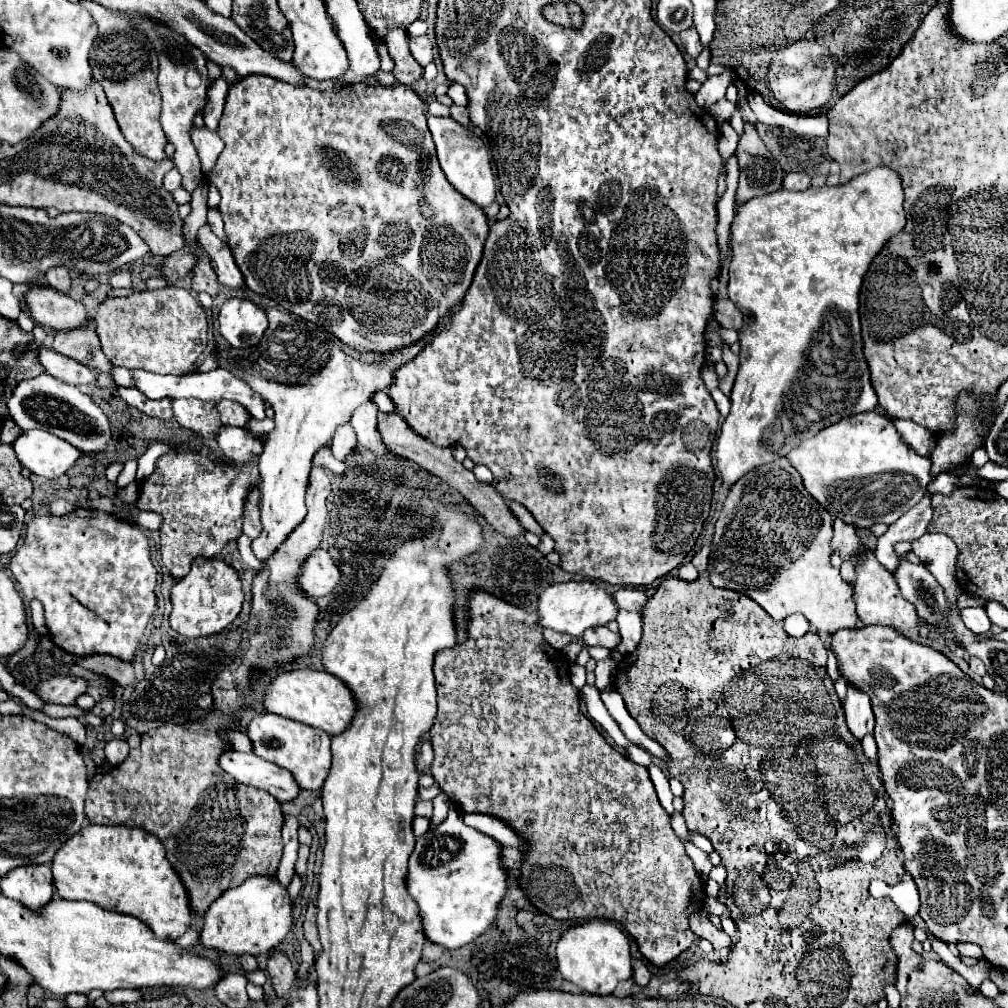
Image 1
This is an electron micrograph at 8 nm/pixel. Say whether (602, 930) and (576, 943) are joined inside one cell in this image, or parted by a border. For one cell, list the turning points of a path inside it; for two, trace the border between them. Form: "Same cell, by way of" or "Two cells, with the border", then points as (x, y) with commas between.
Same cell, by way of (589, 941)

